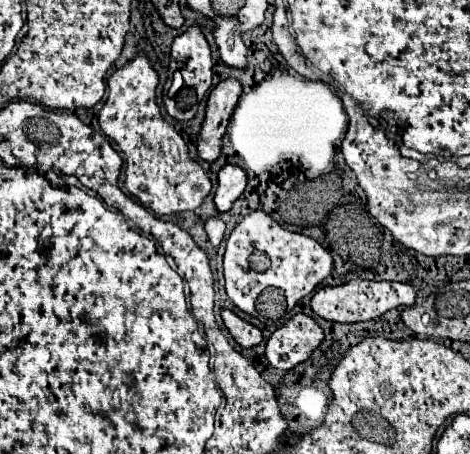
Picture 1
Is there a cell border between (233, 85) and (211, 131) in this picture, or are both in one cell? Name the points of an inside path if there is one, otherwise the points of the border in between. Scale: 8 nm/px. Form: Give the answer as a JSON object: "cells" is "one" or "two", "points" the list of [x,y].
{"cells":"one","points":[[216,118]]}

